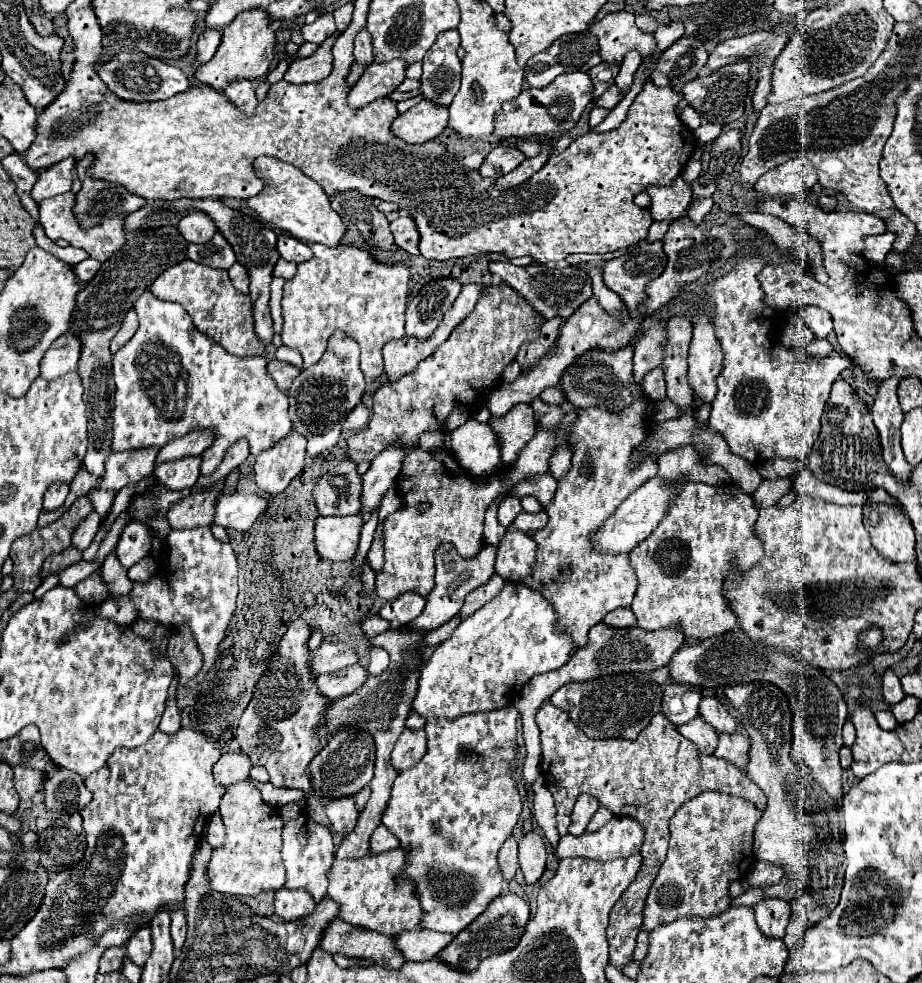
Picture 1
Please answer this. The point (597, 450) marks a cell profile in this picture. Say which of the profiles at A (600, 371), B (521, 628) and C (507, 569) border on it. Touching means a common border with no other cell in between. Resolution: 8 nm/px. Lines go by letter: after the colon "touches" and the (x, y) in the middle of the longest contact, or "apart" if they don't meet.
A: touches (609, 408)
B: touches (553, 611)
C: touches (534, 555)

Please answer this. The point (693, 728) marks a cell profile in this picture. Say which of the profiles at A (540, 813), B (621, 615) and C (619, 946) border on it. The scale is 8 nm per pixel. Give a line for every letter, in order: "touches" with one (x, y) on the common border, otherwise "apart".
A: apart
B: apart
C: touches (692, 742)

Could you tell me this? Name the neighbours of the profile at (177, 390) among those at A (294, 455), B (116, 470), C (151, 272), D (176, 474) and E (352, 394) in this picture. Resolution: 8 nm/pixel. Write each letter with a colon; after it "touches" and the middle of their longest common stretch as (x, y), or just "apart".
A: touches (274, 445)
B: touches (136, 449)
C: touches (113, 403)
D: touches (200, 465)
E: touches (288, 410)

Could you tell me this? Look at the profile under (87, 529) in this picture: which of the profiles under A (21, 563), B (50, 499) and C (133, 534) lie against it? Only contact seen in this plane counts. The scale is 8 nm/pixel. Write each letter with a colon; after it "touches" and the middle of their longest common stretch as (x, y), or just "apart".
A: touches (77, 524)
B: apart
C: apart

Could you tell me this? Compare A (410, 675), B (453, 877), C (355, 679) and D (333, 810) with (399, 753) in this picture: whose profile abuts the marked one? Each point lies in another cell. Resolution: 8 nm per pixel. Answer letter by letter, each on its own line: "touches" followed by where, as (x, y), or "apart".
A: touches (391, 752)
B: touches (423, 756)
C: apart
D: apart

